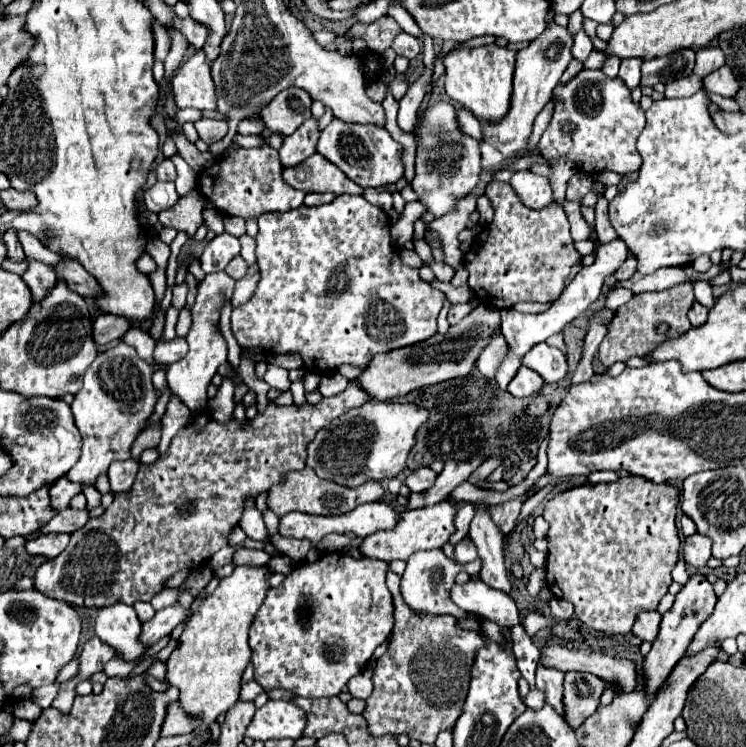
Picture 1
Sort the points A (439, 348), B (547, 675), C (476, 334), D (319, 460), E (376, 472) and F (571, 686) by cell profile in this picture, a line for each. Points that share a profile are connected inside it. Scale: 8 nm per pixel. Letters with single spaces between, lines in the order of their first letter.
A C
B
D E
F

